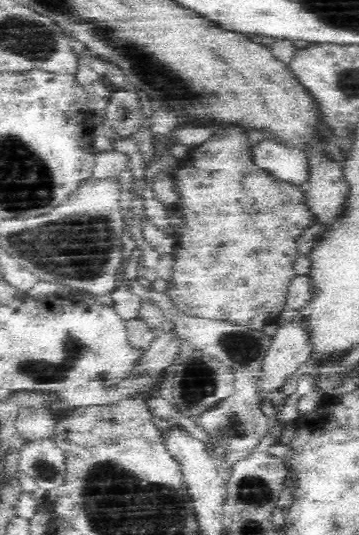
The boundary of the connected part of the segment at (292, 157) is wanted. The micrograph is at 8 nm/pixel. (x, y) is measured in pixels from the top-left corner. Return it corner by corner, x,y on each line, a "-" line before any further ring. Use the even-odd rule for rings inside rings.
278,139
262,140
254,146
254,162
278,181
305,188
309,180
309,157
303,148

